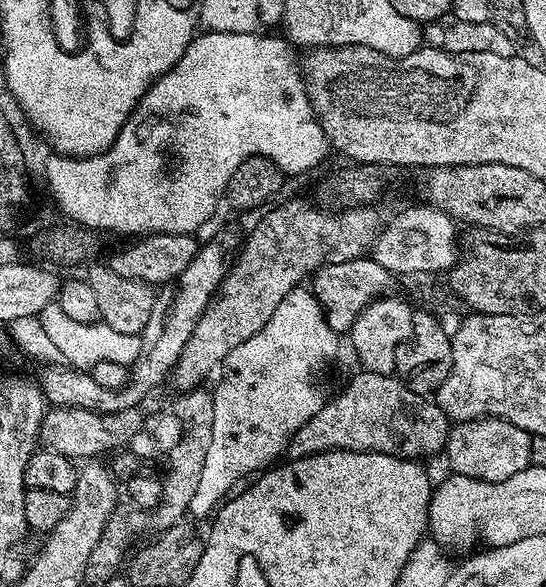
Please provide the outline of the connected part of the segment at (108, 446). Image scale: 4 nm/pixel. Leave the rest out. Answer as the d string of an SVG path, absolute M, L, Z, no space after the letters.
M52 406L46 412L41 421L39 430L39 443L48 451L56 451L72 461L90 460L99 457L102 451L114 452L123 449L127 442L135 434L142 432L145 427L145 415L142 415L139 407L125 409L124 411L113 411L100 413L97 411L85 411L82 409L64 409Z

